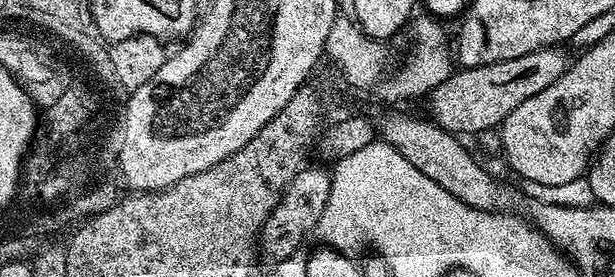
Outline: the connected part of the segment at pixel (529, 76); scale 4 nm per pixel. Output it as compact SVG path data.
M551 47L520 55L520 59L504 59L500 63L488 63L471 69L459 68L430 90L429 120L455 135L482 133L485 129L497 130L502 121L508 119L508 115L516 111L520 103L524 103L524 99L540 95L544 87L552 87L552 83L564 75L568 67L565 52L565 48Z

